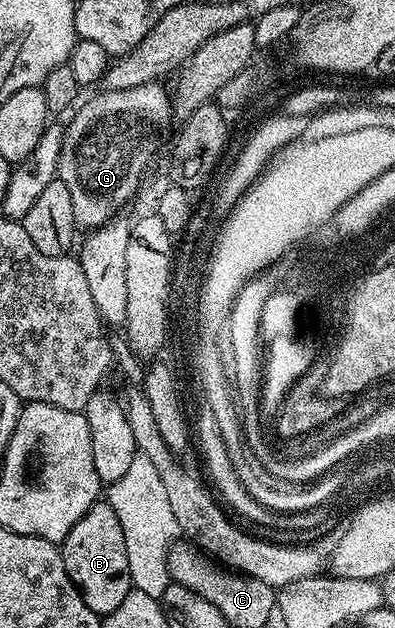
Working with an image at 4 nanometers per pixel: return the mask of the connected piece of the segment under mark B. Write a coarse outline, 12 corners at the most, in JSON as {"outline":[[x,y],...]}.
{"outline":[[109,502],[91,506],[60,545],[87,602],[128,598],[124,530]]}

